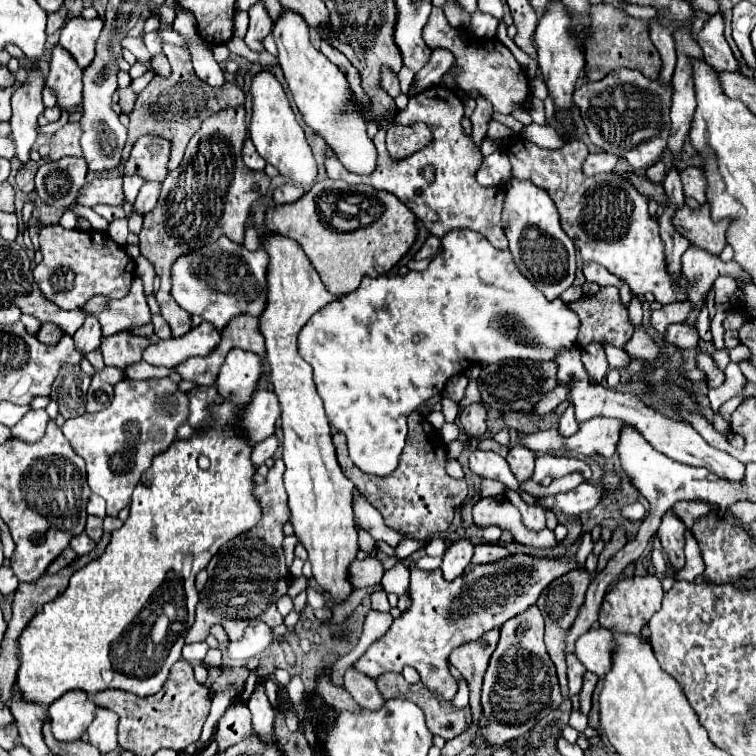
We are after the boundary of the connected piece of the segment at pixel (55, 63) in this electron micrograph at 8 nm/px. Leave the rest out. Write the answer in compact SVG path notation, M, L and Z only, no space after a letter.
M62 45L52 49L46 85L58 95L58 107L72 111L72 107L82 101L82 69L78 63L74 63L74 57Z

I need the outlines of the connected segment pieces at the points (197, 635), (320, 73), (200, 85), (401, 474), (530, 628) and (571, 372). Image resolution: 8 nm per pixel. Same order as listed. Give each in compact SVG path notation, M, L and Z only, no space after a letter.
M276 459L274 467L266 475L264 485L256 485L254 495L262 505L262 521L248 533L220 547L214 559L208 563L208 583L200 593L200 603L196 607L196 621L186 635L186 643L204 641L210 633L212 625L222 625L230 641L242 637L244 629L252 623L264 621L270 627L278 627L284 623L284 617L276 609L276 601L288 591L290 571L284 563L282 551L282 527L290 519L286 489L284 489L284 461Z
M284 9L274 21L272 35L278 49L278 63L284 71L284 79L294 95L294 103L304 121L318 135L324 137L324 141L332 147L332 151L348 171L372 173L376 167L376 147L366 135L366 119L350 99L352 91L344 73L310 43L308 25L302 15Z
M164 45L162 53L168 57L168 61L172 65L172 75L168 79L154 77L148 83L148 87L138 95L134 111L128 115L130 117L130 127L128 127L128 141L126 141L124 151L130 151L132 145L142 135L160 135L160 139L166 139L170 143L168 171L174 171L184 157L188 141L200 129L202 121L208 119L212 113L220 111L222 107L242 105L244 103L244 93L234 83L224 83L218 91L208 87L204 81L200 81L196 77L194 69L192 69L192 63L190 63L190 55L182 49L178 49L178 47Z
M414 411L408 419L408 439L406 439L406 447L400 457L400 465L388 477L364 475L350 461L346 437L342 433L334 435L334 447L336 447L338 463L344 471L344 475L382 513L384 523L390 529L394 529L400 535L406 535L410 539L426 541L426 539L434 537L436 533L444 533L454 519L456 507L460 507L460 503L468 495L466 481L454 479L446 473L446 457L448 457L446 443L442 441L440 433L418 411Z
M532 605L528 611L516 615L514 619L506 621L502 627L500 627L500 641L498 641L498 647L496 651L492 653L492 659L490 659L490 665L488 665L488 671L484 675L484 687L482 687L482 709L484 709L484 717L488 719L486 721L486 727L480 729L480 737L488 743L488 745L502 745L504 741L510 741L510 739L516 739L520 735L524 735L526 731L530 731L536 723L540 723L544 717L548 717L552 711L558 709L558 705L562 703L562 695L560 695L560 685L558 685L558 677L556 677L556 669L554 669L554 663L550 661L548 653L546 653L546 647L544 647L544 621L542 621L542 613L538 611L536 605Z
M570 347L570 351L558 351L556 363L558 363L558 381L560 383L572 381L572 393L568 395L568 401L574 403L575 417L578 423L584 423L586 419L592 419L596 415L622 419L624 423L632 423L648 439L648 443L654 449L668 455L670 459L674 459L678 463L686 463L686 465L706 467L710 473L714 473L722 479L742 479L744 463L740 463L738 459L734 459L732 455L728 455L724 451L710 447L704 441L704 437L690 423L664 417L660 411L646 407L634 393L622 393L622 391L614 391L614 389L604 389L602 385L596 385L596 387L590 385L588 373L584 371L584 365L580 361L580 349L578 347Z

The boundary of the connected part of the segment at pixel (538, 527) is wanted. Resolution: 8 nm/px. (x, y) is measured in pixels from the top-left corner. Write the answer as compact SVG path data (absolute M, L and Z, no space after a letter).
M506 489L504 495L520 511L522 523L524 523L526 529L530 529L530 531L542 531L542 529L546 529L546 519L544 519L544 511L542 509L536 509L534 505L528 505L526 501L522 501L516 491Z

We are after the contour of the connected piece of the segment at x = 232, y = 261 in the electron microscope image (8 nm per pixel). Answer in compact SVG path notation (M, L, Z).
M222 235L222 239L202 247L198 251L192 251L190 255L180 255L174 261L174 267L170 271L172 297L190 315L198 315L204 321L210 321L218 329L226 327L226 323L238 313L250 313L250 315L258 317L266 305L266 265L268 265L268 255L264 249L248 251L244 245L238 245Z

